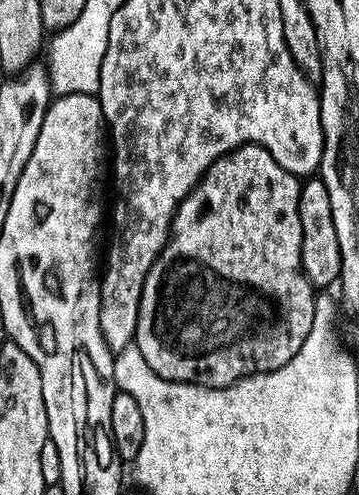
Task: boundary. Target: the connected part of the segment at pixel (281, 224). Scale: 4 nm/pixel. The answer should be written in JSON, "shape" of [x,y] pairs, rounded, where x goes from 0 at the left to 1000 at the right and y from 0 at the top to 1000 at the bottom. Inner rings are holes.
{"shape":[[[691,289],[657,297],[638,313],[604,321],[577,341],[577,349],[549,368],[535,390],[499,414],[482,432],[482,453],[471,465],[471,483],[460,501],[443,511],[432,535],[409,552],[398,568],[398,592],[387,600],[387,648],[376,699],[398,713],[398,729],[443,754],[465,770],[490,774],[540,774],[557,782],[641,782],[669,766],[694,758],[730,758],[747,749],[777,745],[833,713],[844,689],[855,689],[855,673],[866,673],[866,657],[877,648],[877,582],[861,574],[838,541],[838,489],[844,487],[844,455],[833,455],[833,390],[841,364],[813,354],[744,301]]]}

